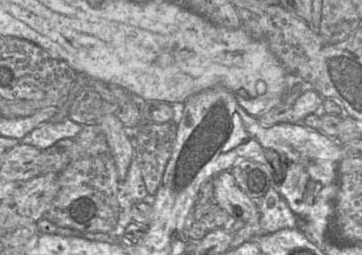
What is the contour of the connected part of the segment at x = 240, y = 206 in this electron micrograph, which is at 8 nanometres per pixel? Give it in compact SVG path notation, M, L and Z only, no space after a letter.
M230 171L219 173L212 181L214 202L232 217L232 221L258 223L260 213L257 203L239 188Z

